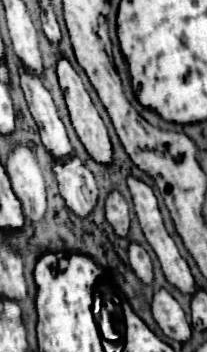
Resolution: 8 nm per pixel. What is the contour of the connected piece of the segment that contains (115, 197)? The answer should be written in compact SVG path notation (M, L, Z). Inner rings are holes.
M112 191L106 199L106 219L114 227L118 237L126 237L130 231L130 217L128 217L128 203L118 191Z

